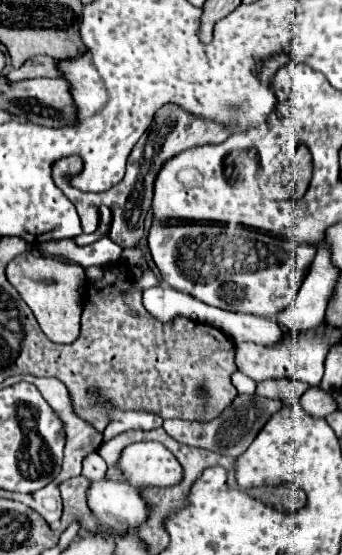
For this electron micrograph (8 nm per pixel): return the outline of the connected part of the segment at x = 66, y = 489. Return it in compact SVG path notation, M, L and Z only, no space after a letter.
M82 476L64 480L60 484L60 492L64 500L64 514L60 528L66 528L74 518L78 518L86 530L94 528L94 516L86 506L86 488L88 488L88 480Z

